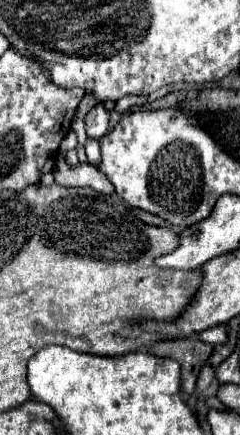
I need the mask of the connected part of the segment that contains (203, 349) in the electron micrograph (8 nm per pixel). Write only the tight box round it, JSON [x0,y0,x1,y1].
[148,337,212,395]

